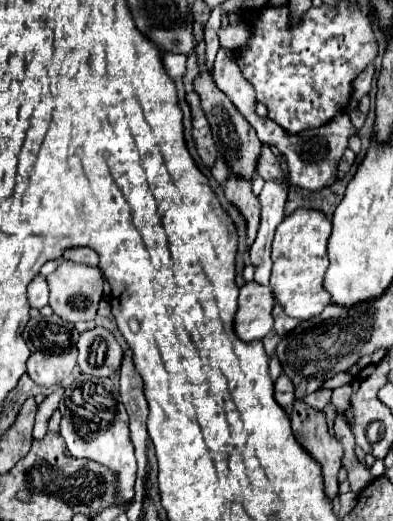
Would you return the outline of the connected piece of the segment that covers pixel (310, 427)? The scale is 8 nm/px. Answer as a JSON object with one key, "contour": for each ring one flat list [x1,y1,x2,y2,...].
{"contour":[[295,400,295,408,291,412,291,426,293,434,299,444,321,464,323,474,323,490,329,500,339,494,337,474,341,468,343,446,329,436,327,422,323,412,315,412,303,400]]}

